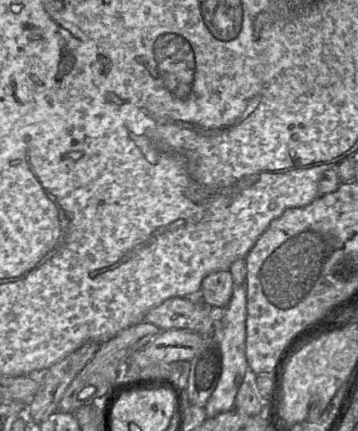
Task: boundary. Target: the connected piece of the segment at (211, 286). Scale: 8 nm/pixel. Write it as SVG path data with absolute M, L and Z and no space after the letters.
M228 270L214 272L202 280L199 299L214 310L223 310L231 300L233 288L233 279Z

